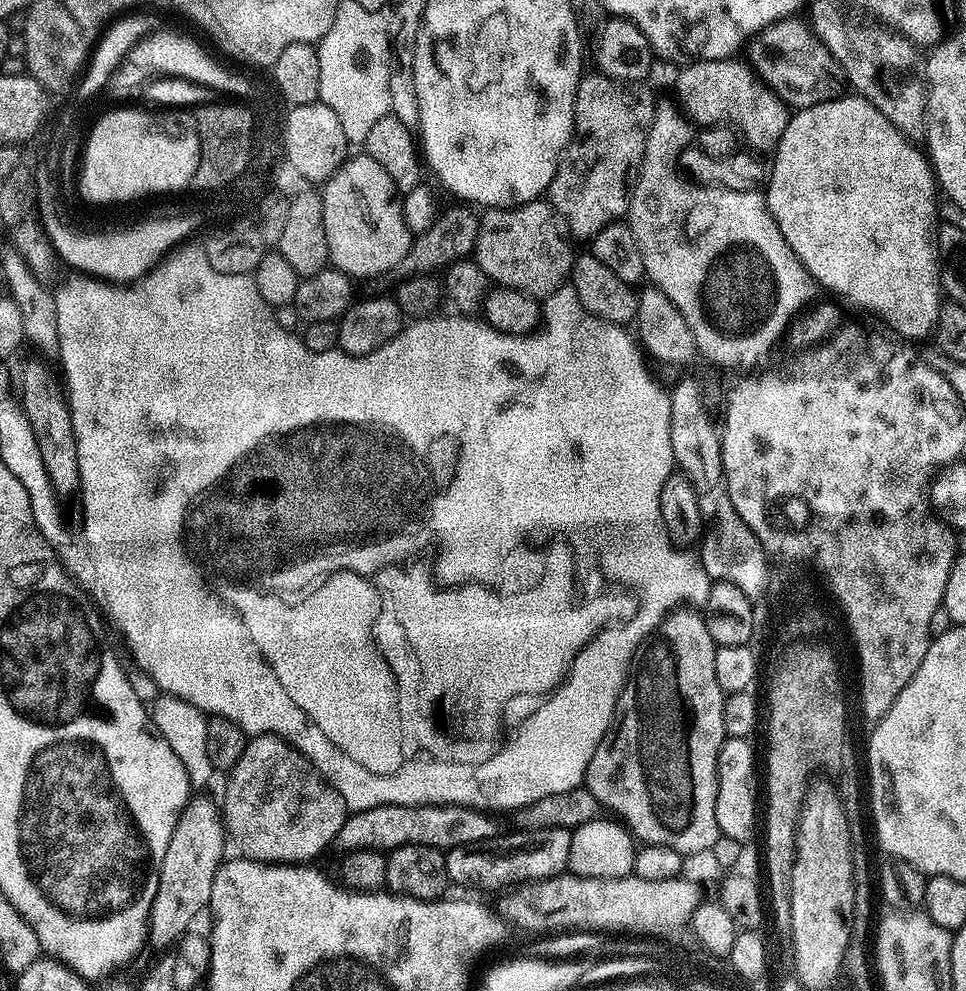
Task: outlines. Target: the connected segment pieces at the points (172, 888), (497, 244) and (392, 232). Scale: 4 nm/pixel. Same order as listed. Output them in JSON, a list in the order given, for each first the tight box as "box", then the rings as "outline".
[{"box":[146,799,226,950],"outline":[[[189,799],[166,846],[166,858],[158,874],[158,890],[148,915],[146,936],[157,950],[163,944],[175,945],[189,931],[192,919],[209,907],[216,870],[222,863],[226,829],[222,812],[208,800]]]},{"box":[474,198,578,298],"outline":[[[541,198],[513,204],[511,208],[487,209],[480,216],[474,259],[493,285],[543,298],[569,283],[572,264],[578,255],[571,243],[570,233],[556,207]]]},{"box":[320,154,414,281],"outline":[[[367,154],[359,155],[345,160],[343,166],[330,179],[323,181],[320,198],[331,267],[345,272],[357,281],[364,280],[367,276],[380,276],[383,272],[391,273],[398,266],[398,262],[402,262],[414,239],[413,233],[409,232],[402,218],[401,197],[394,182],[390,182],[390,174],[386,174],[386,170],[382,170],[382,166],[374,162],[374,158]]]}]

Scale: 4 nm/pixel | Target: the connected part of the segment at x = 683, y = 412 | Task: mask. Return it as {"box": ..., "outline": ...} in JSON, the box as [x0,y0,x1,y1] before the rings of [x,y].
{"box":[670,376,724,494],"outline":[[[684,376],[676,385],[671,385],[670,398],[670,446],[674,450],[675,467],[687,474],[697,493],[705,494],[715,484],[721,483],[724,475],[722,466],[722,446],[720,428],[712,421],[708,413],[708,404],[704,401],[704,388],[692,376]]]}

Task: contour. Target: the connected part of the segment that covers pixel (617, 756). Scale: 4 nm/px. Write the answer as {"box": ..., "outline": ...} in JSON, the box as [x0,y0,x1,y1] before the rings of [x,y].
{"box":[583,610,726,858],"outline":[[[678,610],[666,616],[663,623],[657,626],[655,632],[640,645],[632,666],[628,669],[628,680],[624,683],[624,689],[621,690],[616,703],[612,727],[604,735],[602,742],[598,742],[598,750],[594,750],[594,758],[590,758],[588,769],[584,775],[583,787],[588,788],[590,794],[594,794],[594,798],[599,802],[601,809],[607,810],[608,807],[612,807],[617,812],[615,815],[619,817],[624,827],[632,833],[641,845],[670,846],[670,850],[678,850],[681,856],[685,858],[696,856],[699,852],[707,853],[714,846],[714,842],[718,842],[721,835],[716,817],[716,799],[718,798],[718,782],[720,781],[719,776],[716,775],[716,767],[718,766],[720,748],[726,739],[722,726],[722,706],[726,693],[718,686],[718,680],[714,675],[714,654],[717,647],[714,638],[710,638],[710,630],[706,630],[706,622],[699,611]]]}

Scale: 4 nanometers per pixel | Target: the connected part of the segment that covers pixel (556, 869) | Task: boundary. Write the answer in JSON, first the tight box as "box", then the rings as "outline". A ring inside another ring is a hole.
{"box":[444,828,571,889],"outline":[[[534,828],[512,832],[509,836],[497,834],[491,840],[463,844],[447,849],[444,861],[448,879],[453,885],[469,884],[472,888],[505,889],[523,884],[526,880],[545,880],[559,876],[568,867],[571,831],[567,828]]]}

